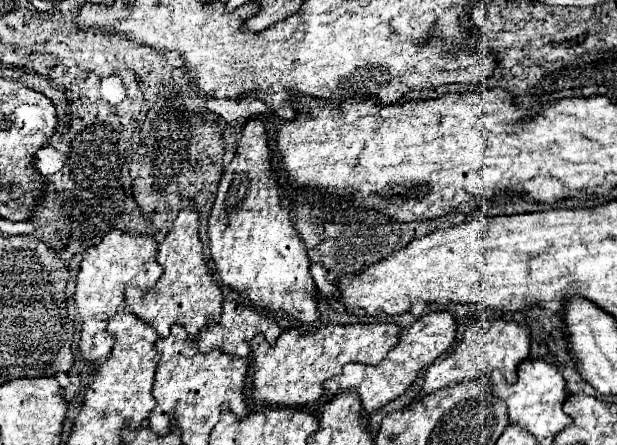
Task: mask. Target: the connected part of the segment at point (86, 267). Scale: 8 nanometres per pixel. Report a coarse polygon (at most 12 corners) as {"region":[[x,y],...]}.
{"region":[[108,232],[86,250],[74,292],[78,350],[102,362],[106,324],[136,282],[162,274],[154,238]]}

